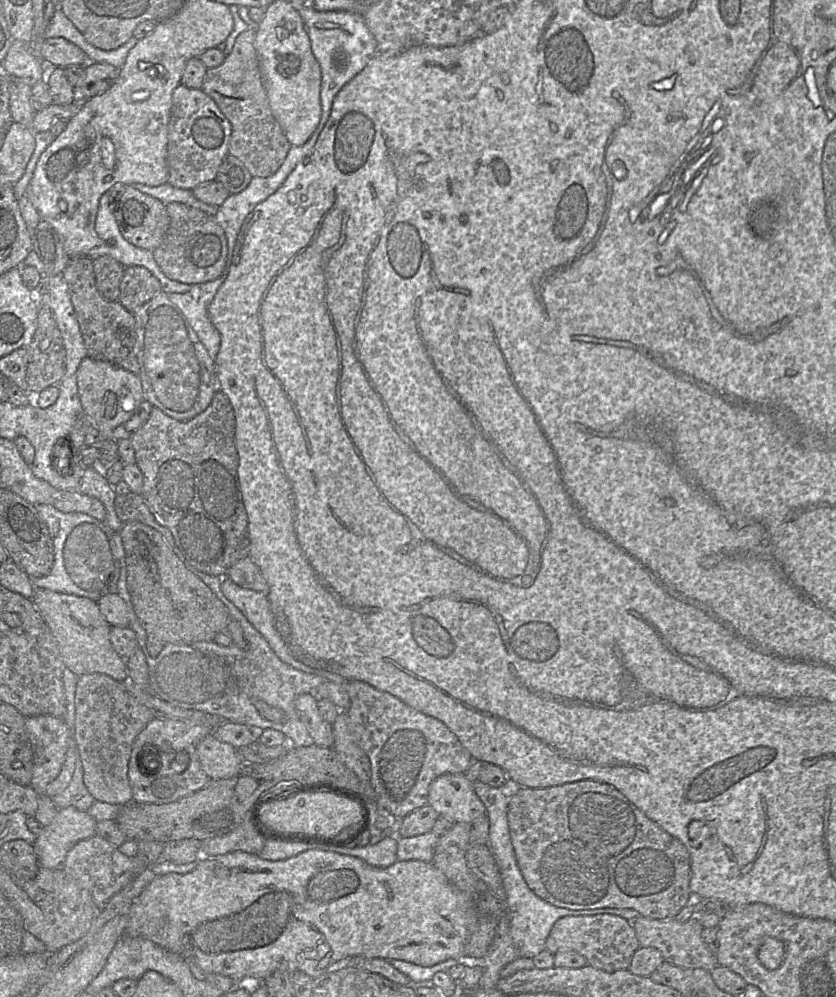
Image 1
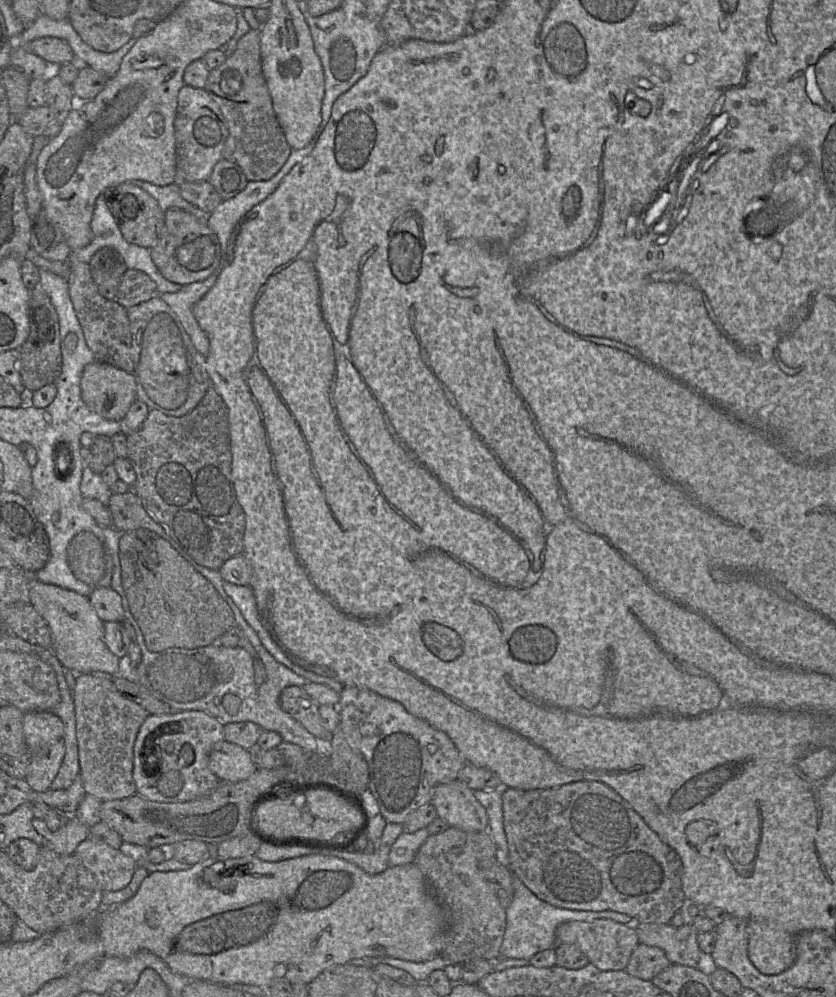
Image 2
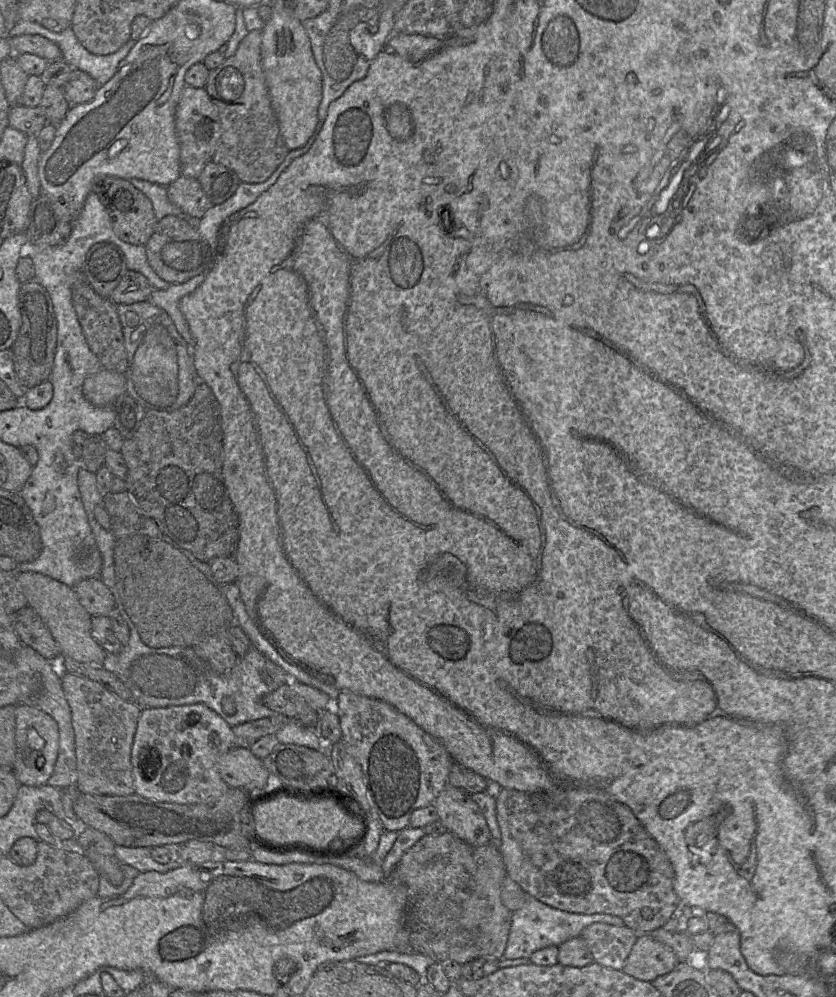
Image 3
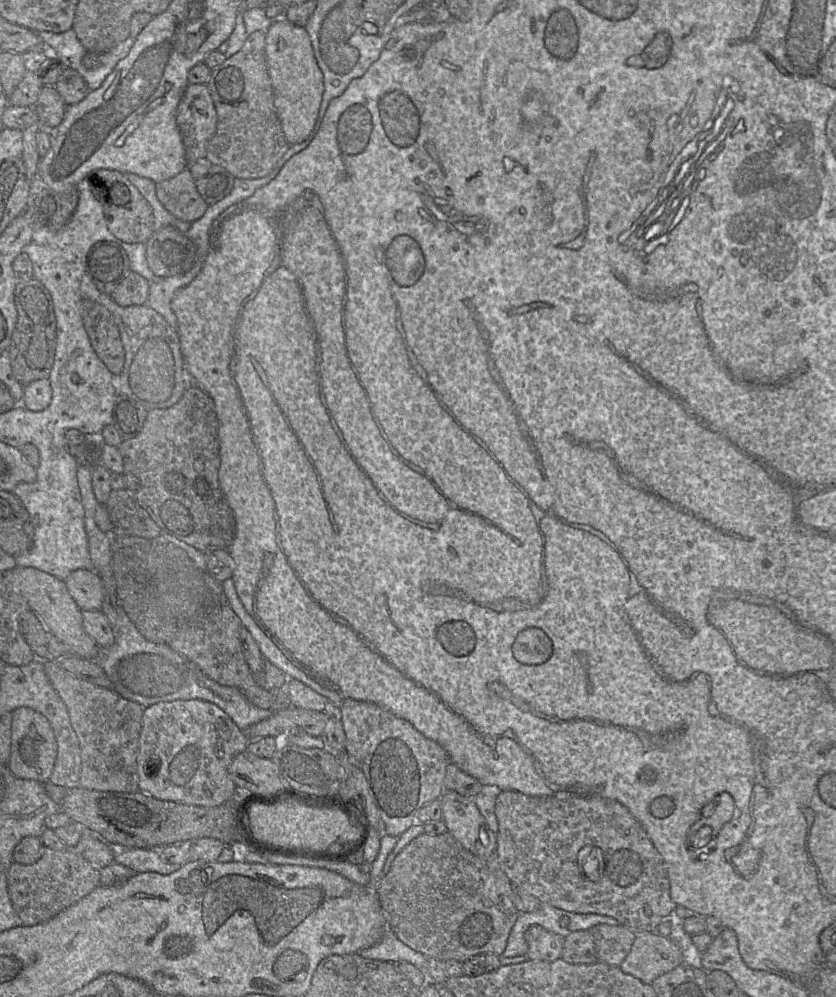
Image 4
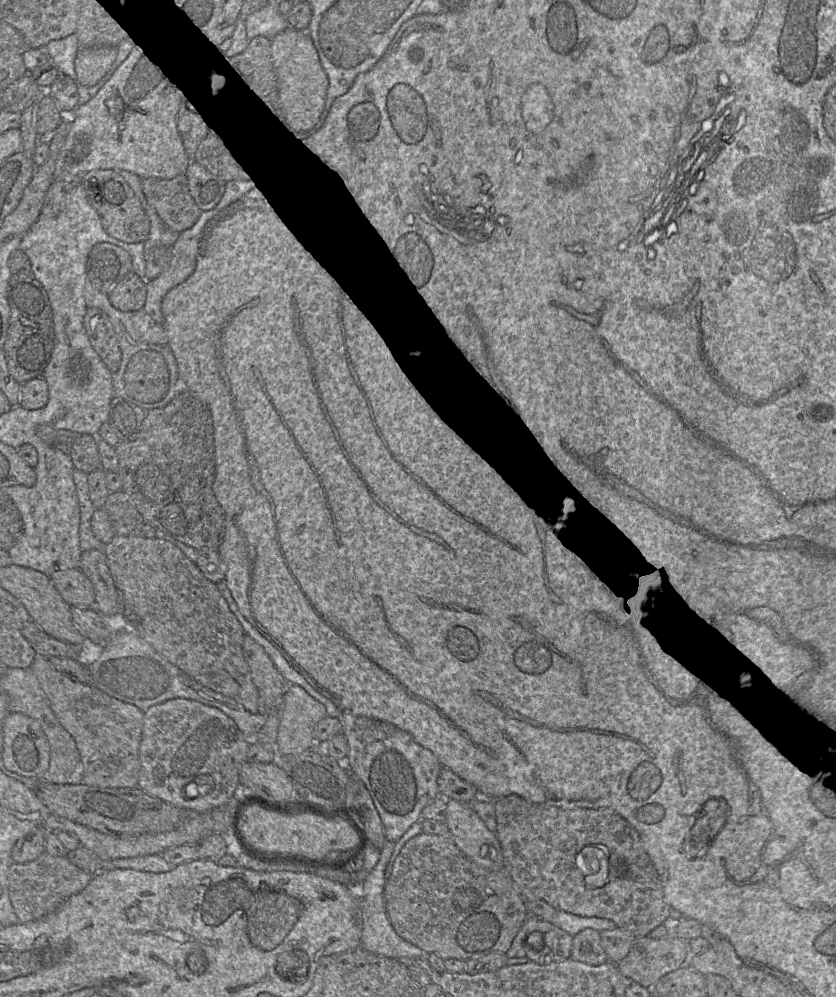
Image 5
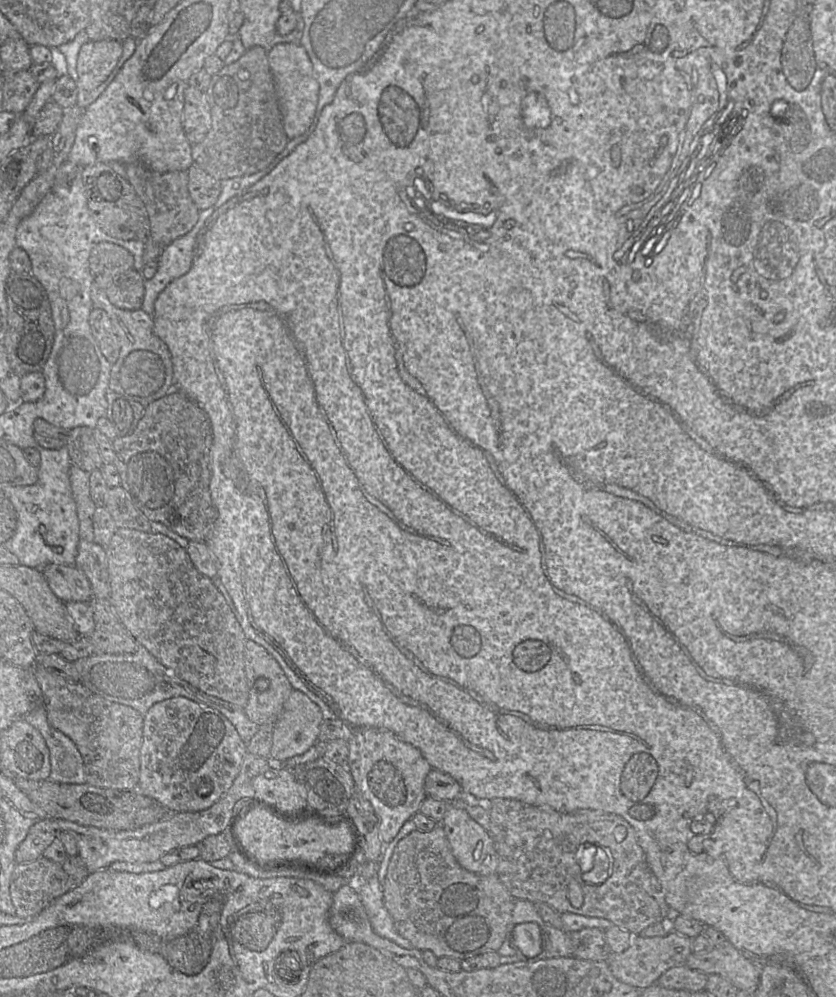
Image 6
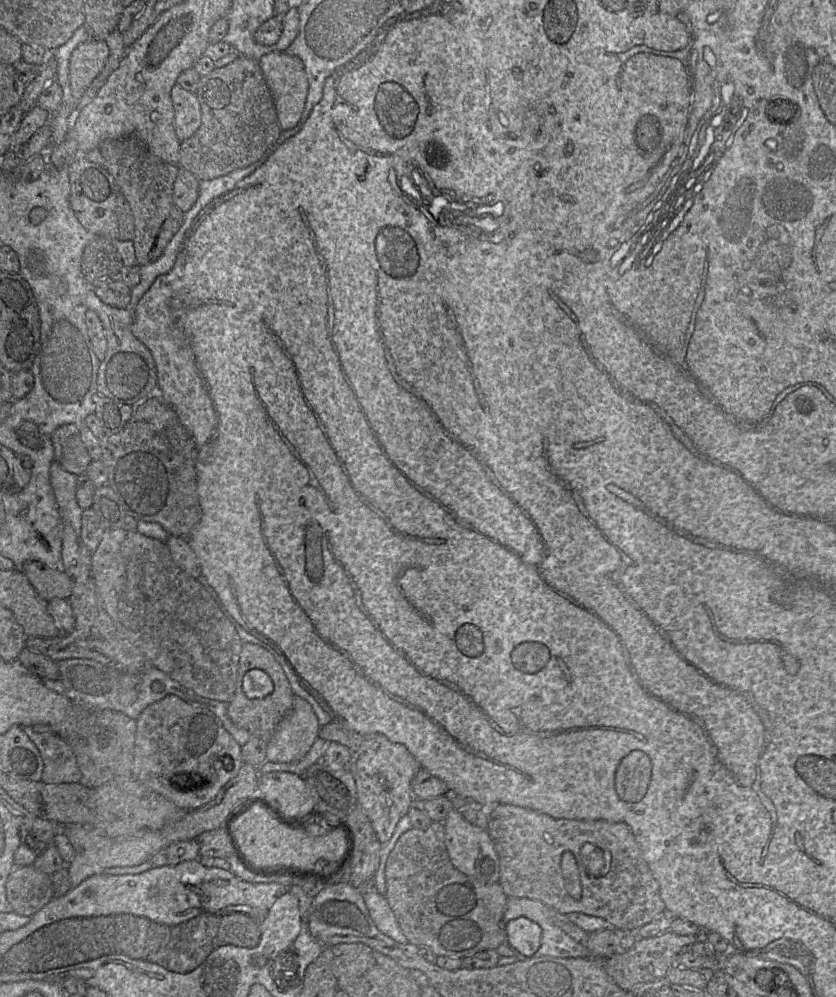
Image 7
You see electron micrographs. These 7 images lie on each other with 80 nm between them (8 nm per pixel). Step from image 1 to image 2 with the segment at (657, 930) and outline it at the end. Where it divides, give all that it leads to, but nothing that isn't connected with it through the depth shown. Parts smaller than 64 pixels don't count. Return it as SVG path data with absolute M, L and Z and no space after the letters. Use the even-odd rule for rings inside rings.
M638 924L635 928L639 943L662 949L671 964L680 964L696 968L700 960L701 949L697 942L698 931L693 924L674 927L668 924Z

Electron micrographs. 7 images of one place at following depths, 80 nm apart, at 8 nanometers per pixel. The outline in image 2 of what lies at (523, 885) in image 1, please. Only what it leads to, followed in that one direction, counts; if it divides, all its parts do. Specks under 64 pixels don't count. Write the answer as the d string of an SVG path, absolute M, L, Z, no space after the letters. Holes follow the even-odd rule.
M493 790L473 791L475 798L485 808L488 830L498 850L498 860L508 867L508 845L503 825L502 795ZM512 874L514 896L511 904L506 908L506 930L500 949L501 958L528 959L546 949L555 948L556 929L568 921L593 921L595 919L611 919L621 924L628 924L632 918L623 913L612 910L605 911L577 911L555 907L539 899L524 883Z

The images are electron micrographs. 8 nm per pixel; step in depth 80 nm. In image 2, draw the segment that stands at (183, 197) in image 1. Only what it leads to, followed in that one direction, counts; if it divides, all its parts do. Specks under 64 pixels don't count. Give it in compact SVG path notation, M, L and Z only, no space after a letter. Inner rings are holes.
M131 180L128 182L141 188L153 197L163 212L171 207L176 207L192 215L201 217L202 222L205 224L209 219L211 213L206 213L184 200L180 195L179 186L176 184L171 183L169 185L158 186L142 180Z

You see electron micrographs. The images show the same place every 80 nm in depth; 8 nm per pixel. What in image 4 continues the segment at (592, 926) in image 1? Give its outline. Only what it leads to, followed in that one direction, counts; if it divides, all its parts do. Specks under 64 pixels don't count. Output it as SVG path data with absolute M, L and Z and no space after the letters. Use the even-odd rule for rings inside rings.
M598 924L589 931L594 939L597 962L620 968L621 963L631 951L637 934L623 925Z

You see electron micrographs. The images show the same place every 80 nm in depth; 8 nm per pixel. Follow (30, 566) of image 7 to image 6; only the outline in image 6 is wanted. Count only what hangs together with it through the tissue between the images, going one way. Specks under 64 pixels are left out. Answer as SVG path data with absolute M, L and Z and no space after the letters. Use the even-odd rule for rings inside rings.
M49 564L40 569L47 586L63 602L90 602L93 598L89 580L74 566Z

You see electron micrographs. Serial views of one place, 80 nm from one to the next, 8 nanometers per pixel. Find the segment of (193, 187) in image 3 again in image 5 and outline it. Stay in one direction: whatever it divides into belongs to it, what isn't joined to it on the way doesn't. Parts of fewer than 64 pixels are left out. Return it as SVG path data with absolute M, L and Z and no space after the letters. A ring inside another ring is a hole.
M186 174L172 179L143 178L142 189L147 203L172 231L189 229L201 215L201 209L189 194Z

